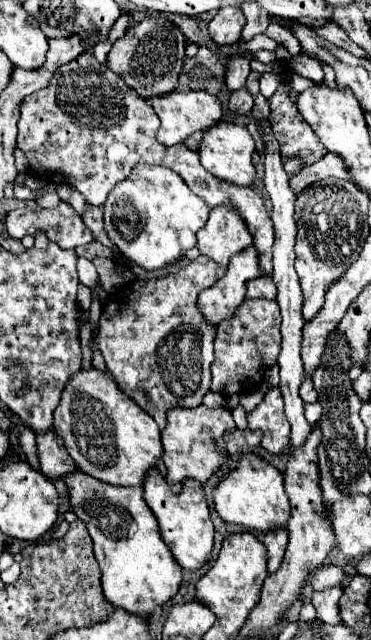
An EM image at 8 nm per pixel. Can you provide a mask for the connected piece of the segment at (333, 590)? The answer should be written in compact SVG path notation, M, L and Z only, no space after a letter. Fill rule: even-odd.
M329 587L325 591L315 591L313 593L313 605L317 609L317 619L321 619L323 623L341 623L339 621L339 609L337 609L337 601L343 595L341 587Z

